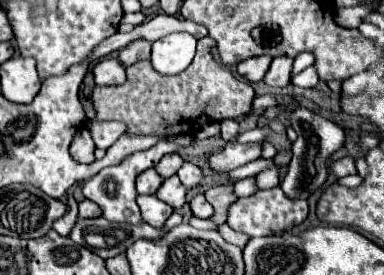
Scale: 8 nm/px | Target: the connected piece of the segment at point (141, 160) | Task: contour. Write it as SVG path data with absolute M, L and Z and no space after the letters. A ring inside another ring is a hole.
M158 142L158 144L154 144L154 146L148 148L148 150L134 152L134 154L130 154L130 158L124 158L120 164L110 166L110 168L104 168L104 170L100 170L94 178L86 180L82 192L84 192L84 196L86 196L88 200L96 202L96 204L102 208L102 216L104 216L106 220L112 223L116 222L116 224L140 224L140 208L138 208L138 204L136 203L138 192L136 192L134 180L136 180L136 176L138 176L140 172L144 172L144 170L148 170L148 168L154 168L164 154L178 152L176 148L178 148L178 146L172 144L172 142Z

